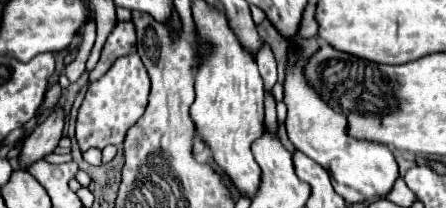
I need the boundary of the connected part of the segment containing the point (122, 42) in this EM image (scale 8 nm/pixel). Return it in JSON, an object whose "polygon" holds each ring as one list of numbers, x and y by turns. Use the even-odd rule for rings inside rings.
{"polygon":[[118,21,116,27,112,29,112,33,110,33,106,45,104,45,104,49,102,49,98,65,90,73,90,81,100,79,114,65,116,59,120,59,124,55,136,53,136,43,138,41,136,41,134,23,132,21]]}

